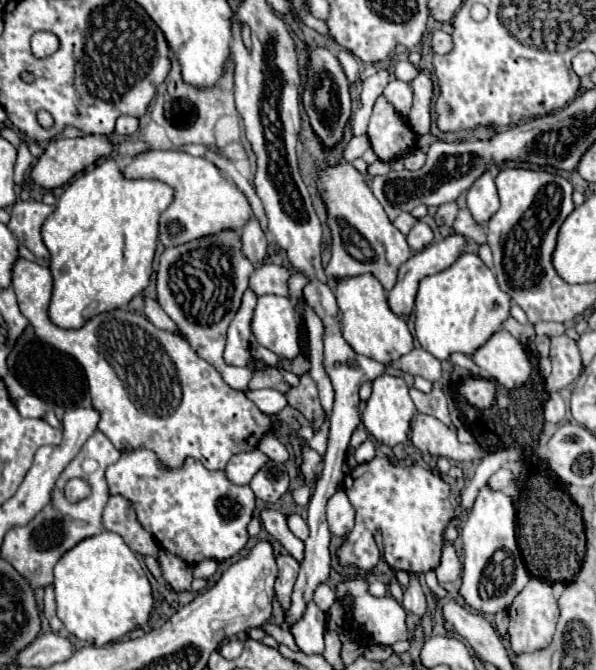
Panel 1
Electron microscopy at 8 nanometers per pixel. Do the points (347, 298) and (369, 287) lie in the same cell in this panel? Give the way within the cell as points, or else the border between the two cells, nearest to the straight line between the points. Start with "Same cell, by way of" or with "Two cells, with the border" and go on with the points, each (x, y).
Same cell, by way of (360, 285)

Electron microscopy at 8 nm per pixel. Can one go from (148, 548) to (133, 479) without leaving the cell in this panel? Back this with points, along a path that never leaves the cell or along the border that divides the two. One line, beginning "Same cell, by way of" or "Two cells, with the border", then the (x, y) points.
Two cells, with the border (111, 495), (123, 495), (132, 503), (136, 510), (138, 521), (140, 521), (146, 531), (152, 534), (157, 546), (160, 547)

